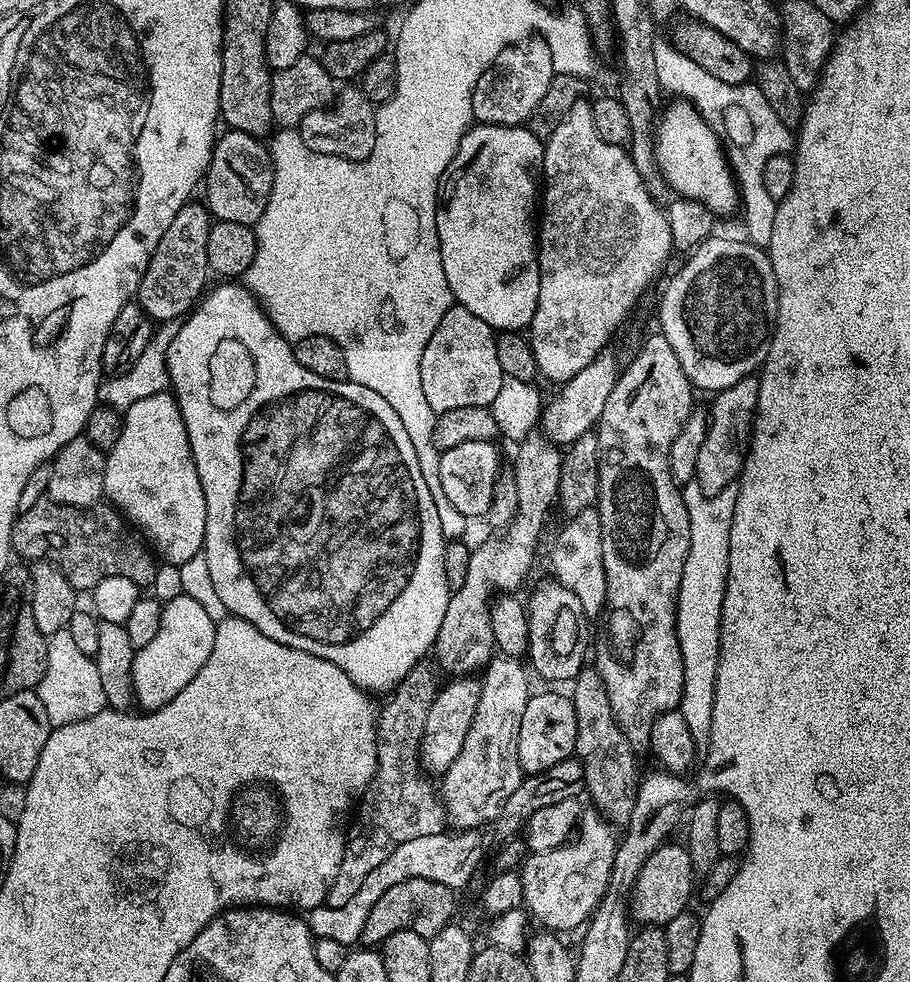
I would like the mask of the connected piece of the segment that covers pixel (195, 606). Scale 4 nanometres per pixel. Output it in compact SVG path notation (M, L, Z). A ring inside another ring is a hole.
M181 594L172 601L164 604L162 612L162 626L158 626L158 634L154 634L153 640L136 649L136 657L132 663L132 695L137 705L141 704L141 709L155 710L166 706L178 694L182 694L182 689L190 683L190 678L206 666L206 658L210 658L210 650L214 650L214 634L217 623L212 621L206 609L199 602L194 602L193 598Z

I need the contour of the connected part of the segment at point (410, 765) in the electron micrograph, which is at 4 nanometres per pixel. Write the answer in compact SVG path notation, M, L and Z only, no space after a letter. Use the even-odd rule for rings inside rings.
M428 662L414 665L412 671L406 674L406 678L401 680L387 697L388 705L379 709L376 718L376 769L372 775L372 781L369 782L358 801L354 819L351 821L356 826L356 840L352 840L352 848L344 848L340 869L336 871L335 876L332 877L332 883L328 886L326 904L329 908L346 906L346 902L354 898L358 886L362 886L362 878L366 878L366 874L370 874L374 866L382 866L382 862L386 862L386 858L390 858L390 854L394 854L394 850L398 850L402 842L414 842L414 838L433 836L445 827L446 813L443 799L438 795L437 785L429 779L420 766L422 730L426 730L426 714L430 710L430 705L434 703L438 691L437 669L433 668L428 665Z

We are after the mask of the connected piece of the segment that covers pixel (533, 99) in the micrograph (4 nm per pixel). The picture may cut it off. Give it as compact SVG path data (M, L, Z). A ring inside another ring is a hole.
M533 34L526 40L519 40L504 48L496 61L484 71L482 78L478 78L472 95L472 115L481 124L503 128L527 125L555 75L550 46L543 36Z

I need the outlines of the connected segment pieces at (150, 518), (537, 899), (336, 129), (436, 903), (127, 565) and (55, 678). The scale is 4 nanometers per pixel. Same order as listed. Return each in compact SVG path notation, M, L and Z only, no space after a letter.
M171 391L150 394L150 398L142 398L131 404L128 411L123 413L123 418L122 434L106 452L104 496L113 500L109 501L123 513L127 523L138 530L161 561L177 565L189 562L204 546L206 494L202 494L202 482L194 466L178 402Z
M589 809L581 811L571 842L554 850L531 853L518 868L522 878L523 907L535 919L537 916L545 929L557 934L565 934L571 928L579 929L591 917L607 892L613 870L617 833L614 834L613 825L597 809Z
M348 86L344 93L335 97L334 103L327 108L319 108L298 125L302 142L310 150L327 156L341 156L343 160L364 160L374 150L376 141L376 108L361 92L359 87Z
M406 878L406 882L390 886L390 890L386 890L386 894L374 902L370 914L366 914L366 926L362 926L359 943L364 946L380 946L386 938L390 938L390 934L398 934L398 930L410 930L430 938L447 924L453 923L456 896L457 893L442 886L442 882L430 882L430 878Z
M47 498L34 502L12 524L12 552L24 562L51 560L77 590L90 590L102 578L130 578L135 584L151 586L157 557L115 507L104 507L70 508Z
M67 628L47 637L47 641L48 665L46 674L40 679L38 691L52 727L70 726L105 711L108 708L108 699L106 690L102 690L102 677L98 674L95 659L82 654L82 649L74 643L74 638Z

